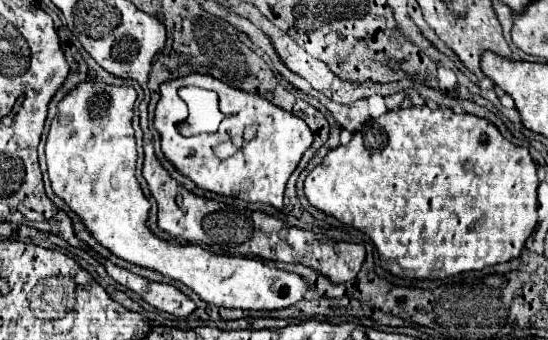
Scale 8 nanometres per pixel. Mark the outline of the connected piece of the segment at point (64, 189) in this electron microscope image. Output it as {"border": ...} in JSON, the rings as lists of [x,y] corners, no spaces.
{"border":[[[97,81],[81,83],[69,91],[59,103],[59,113],[51,123],[45,143],[53,193],[81,219],[91,237],[115,257],[181,281],[207,303],[229,309],[271,311],[301,301],[307,293],[307,283],[295,273],[279,271],[249,257],[215,255],[199,245],[179,245],[173,239],[161,239],[151,233],[147,227],[151,203],[135,179],[137,149],[131,127],[135,99],[133,87]]]}

